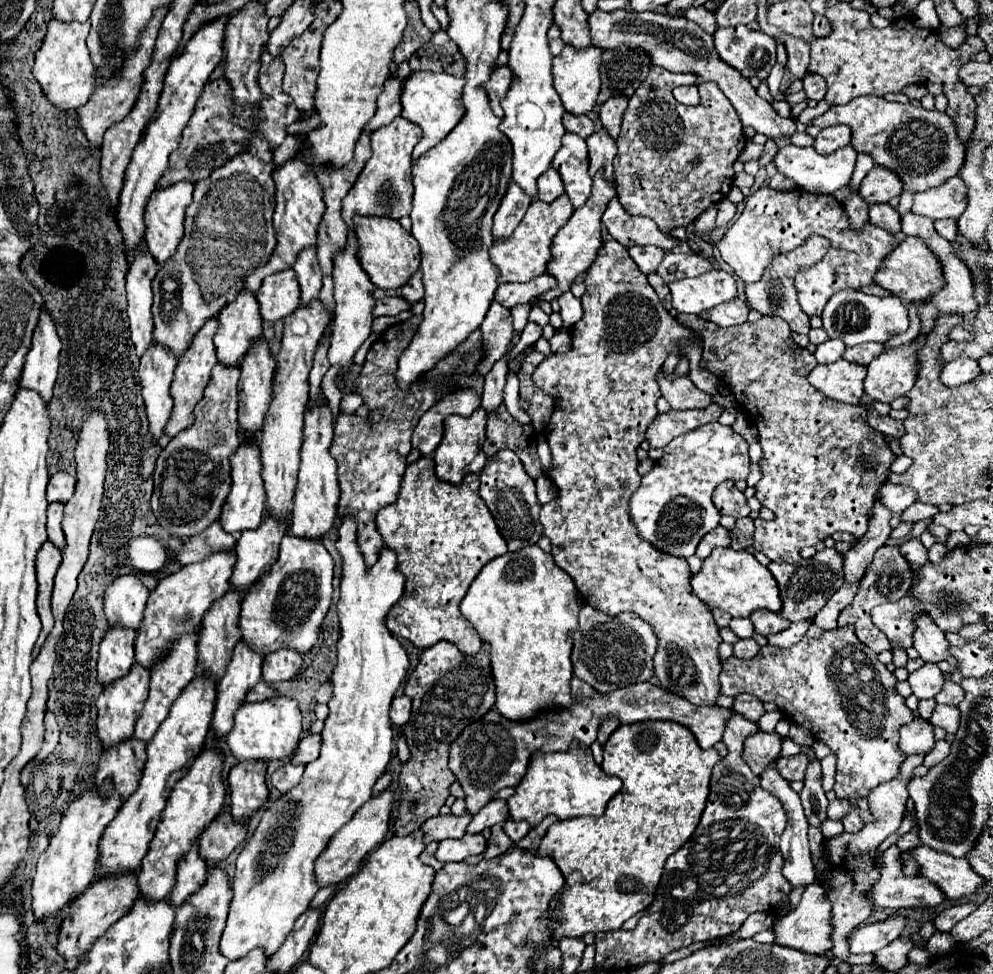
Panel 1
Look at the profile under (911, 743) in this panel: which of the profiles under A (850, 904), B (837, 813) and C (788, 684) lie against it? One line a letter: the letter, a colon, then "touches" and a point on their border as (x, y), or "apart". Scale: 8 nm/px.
A: touches (916, 754)
B: apart
C: touches (899, 736)

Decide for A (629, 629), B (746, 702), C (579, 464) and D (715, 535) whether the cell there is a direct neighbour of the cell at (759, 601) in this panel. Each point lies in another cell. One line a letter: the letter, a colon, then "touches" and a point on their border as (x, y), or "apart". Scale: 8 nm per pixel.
A: apart
B: apart
C: touches (697, 595)
D: touches (713, 549)

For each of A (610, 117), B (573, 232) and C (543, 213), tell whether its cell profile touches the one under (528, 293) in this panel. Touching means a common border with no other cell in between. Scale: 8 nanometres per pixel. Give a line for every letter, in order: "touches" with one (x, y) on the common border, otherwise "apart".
A: apart
B: touches (547, 289)
C: touches (521, 282)

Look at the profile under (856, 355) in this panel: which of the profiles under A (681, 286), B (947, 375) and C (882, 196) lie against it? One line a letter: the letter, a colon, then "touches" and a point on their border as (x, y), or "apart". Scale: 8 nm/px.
A: apart
B: apart
C: apart

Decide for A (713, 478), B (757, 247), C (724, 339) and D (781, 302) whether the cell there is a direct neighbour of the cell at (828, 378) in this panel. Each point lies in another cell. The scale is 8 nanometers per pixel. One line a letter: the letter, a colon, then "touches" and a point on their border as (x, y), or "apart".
A: apart
B: apart
C: touches (824, 392)
D: apart

